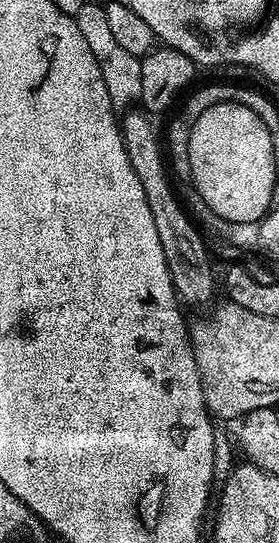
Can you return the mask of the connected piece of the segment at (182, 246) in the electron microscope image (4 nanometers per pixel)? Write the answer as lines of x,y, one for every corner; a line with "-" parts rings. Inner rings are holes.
143,110
134,111
123,113
120,133
126,146
126,158
130,158
130,166
134,166
134,174
138,174
142,190
146,190
146,202
150,202
150,214
154,214
158,242
162,242
162,250
166,254
166,266
172,275
172,285
176,287
177,297
185,305
204,304
211,298
212,291
218,288
218,276
208,272
212,268
212,260
208,257
209,245
192,216
186,211
178,192
172,189
172,184
168,181
164,156
160,153
160,140
156,137
155,126
152,125
153,117

